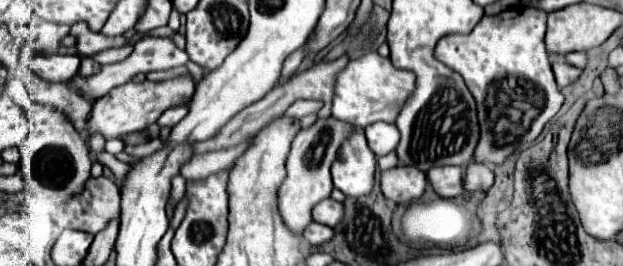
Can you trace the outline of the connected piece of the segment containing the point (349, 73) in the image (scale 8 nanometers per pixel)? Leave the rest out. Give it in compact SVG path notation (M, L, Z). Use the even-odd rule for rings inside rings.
M367 52L349 64L335 76L335 94L331 112L337 120L349 122L355 128L367 128L373 122L393 122L415 88L415 74L399 70L389 58L381 58L377 52Z

